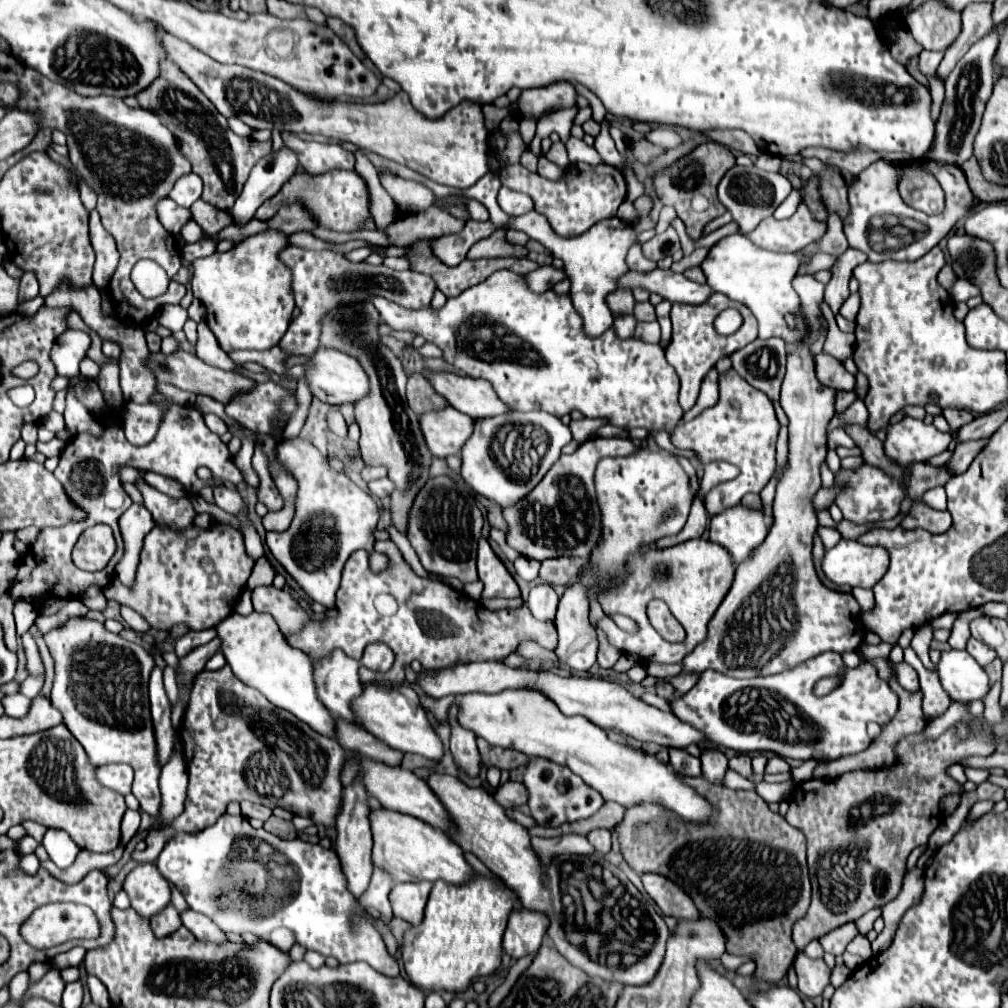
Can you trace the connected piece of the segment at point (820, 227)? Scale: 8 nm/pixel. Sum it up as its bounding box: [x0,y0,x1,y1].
[748,204,826,252]

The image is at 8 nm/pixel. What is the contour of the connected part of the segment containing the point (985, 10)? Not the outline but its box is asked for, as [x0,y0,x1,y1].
[938,2,992,78]

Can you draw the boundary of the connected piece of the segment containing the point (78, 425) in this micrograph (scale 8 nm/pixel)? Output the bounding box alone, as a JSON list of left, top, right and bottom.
[64,380,102,436]

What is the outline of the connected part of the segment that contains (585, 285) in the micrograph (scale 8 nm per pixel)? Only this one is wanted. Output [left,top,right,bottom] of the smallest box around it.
[367,154,654,336]

